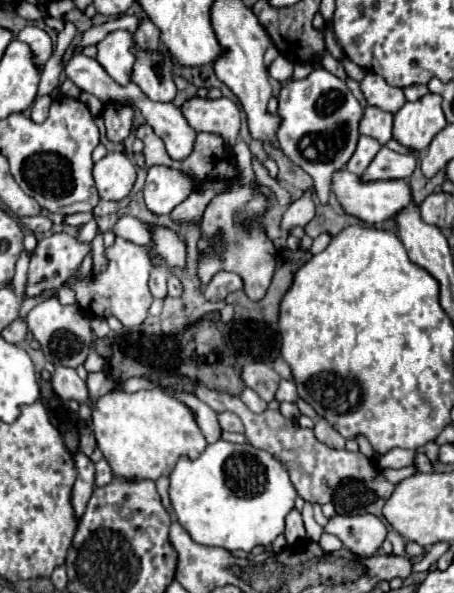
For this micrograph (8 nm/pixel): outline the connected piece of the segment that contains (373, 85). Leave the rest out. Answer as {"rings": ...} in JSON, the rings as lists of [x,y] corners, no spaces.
{"rings":[[[367,72],[367,76],[361,80],[361,92],[371,106],[377,106],[391,114],[395,114],[401,104],[405,104],[403,90],[385,84],[385,80],[381,80],[381,76],[373,72]]]}

